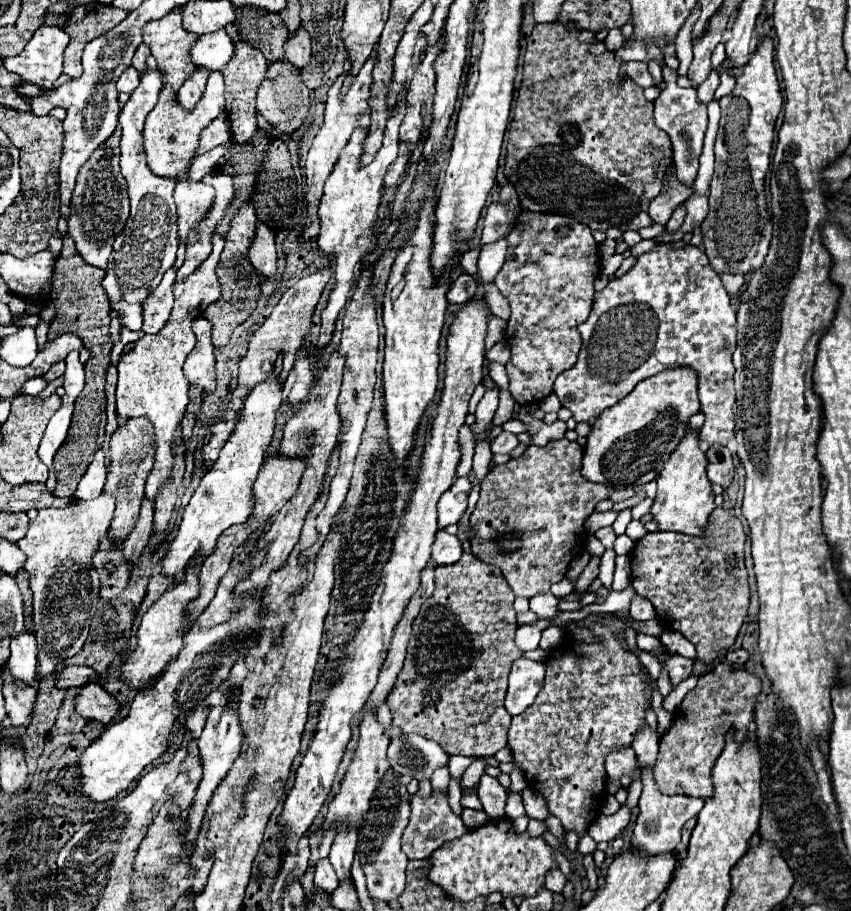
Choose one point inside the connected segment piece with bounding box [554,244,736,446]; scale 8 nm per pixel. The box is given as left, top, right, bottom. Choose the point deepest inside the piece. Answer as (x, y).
(671, 309)

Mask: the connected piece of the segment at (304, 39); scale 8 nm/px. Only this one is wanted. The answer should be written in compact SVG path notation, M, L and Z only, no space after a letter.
M298 28L288 38L290 40L286 40L284 44L286 60L292 62L296 68L304 68L304 64L308 64L310 60L310 34L304 28Z

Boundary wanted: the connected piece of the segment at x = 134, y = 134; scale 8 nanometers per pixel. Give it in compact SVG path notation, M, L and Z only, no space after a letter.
M148 68L140 76L138 88L130 94L130 100L124 104L120 112L120 126L122 126L122 156L120 168L122 176L128 182L130 194L130 218L126 222L124 232L114 242L114 254L108 260L108 270L102 280L102 286L110 298L110 306L120 314L120 324L130 330L142 328L142 302L144 294L156 288L162 280L162 274L174 266L176 250L178 250L178 236L176 236L176 204L172 192L176 188L176 180L164 180L156 176L144 156L144 142L142 130L148 112L156 106L158 94L162 90L162 72L158 68Z

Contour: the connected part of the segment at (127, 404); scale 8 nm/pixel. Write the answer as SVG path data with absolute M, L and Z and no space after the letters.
M212 234L212 254L202 262L202 266L190 276L176 280L174 284L174 308L166 326L154 336L142 336L138 342L128 346L122 360L118 362L118 390L116 404L120 420L128 420L134 416L148 416L156 430L156 462L154 470L146 482L146 496L156 498L158 488L168 480L172 470L172 440L180 420L184 418L184 410L188 404L188 380L184 380L182 364L186 356L192 352L196 338L190 328L192 320L204 314L204 308L218 300L220 284L216 278L216 266L224 248L224 238L220 234Z

